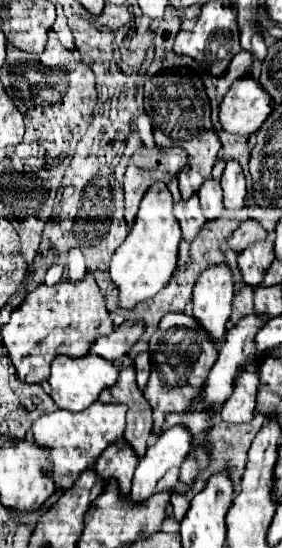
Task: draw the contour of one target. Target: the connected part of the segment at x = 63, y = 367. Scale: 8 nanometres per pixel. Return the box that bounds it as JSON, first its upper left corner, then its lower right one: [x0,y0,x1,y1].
[50,355,118,411]

